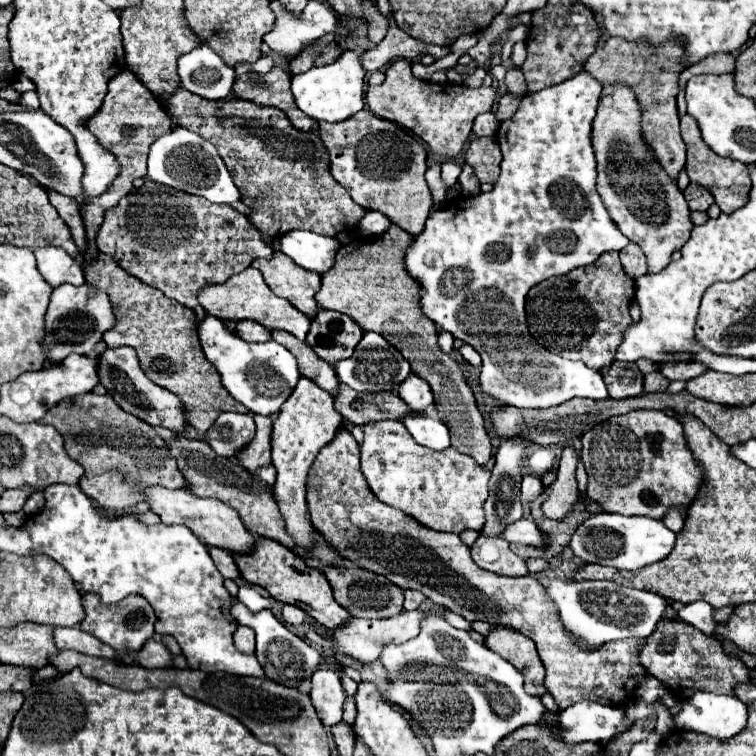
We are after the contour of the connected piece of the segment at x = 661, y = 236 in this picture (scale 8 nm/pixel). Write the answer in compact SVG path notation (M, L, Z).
M626 86L602 90L592 126L592 146L598 160L596 188L612 220L630 242L636 242L644 250L648 272L660 272L670 264L672 254L688 242L694 226L688 218L690 208L676 182L666 176L642 140L640 106Z

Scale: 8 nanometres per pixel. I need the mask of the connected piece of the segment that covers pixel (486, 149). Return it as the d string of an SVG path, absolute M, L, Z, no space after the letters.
M482 138L472 140L466 150L466 160L474 168L480 182L494 184L498 180L502 156L496 140L482 140Z

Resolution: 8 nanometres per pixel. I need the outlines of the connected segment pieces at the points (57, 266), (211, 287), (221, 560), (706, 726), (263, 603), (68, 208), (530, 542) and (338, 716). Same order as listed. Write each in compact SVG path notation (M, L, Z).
M36 248L34 250L38 270L44 276L44 280L54 288L62 284L72 284L72 286L82 286L84 284L84 272L82 264L68 256L62 248Z
M246 268L240 274L234 274L232 278L228 278L222 284L208 284L204 286L204 290L200 290L198 294L198 302L200 306L216 316L216 318L228 318L232 322L240 322L240 320L254 320L258 324L262 324L268 330L280 328L286 330L290 334L294 334L298 340L304 340L308 330L310 330L310 318L306 314L302 314L300 310L296 310L288 300L276 296L264 282L262 274L256 268Z
M208 546L208 552L212 554L212 560L214 560L216 568L220 570L220 574L224 574L224 578L234 580L234 578L238 578L238 576L240 576L238 566L234 564L232 554L228 554L228 550L216 550L216 548Z
M694 692L674 716L680 730L702 732L720 740L736 736L746 726L746 706L736 696L718 696L712 692Z
M242 586L240 592L238 592L238 600L244 602L250 612L260 612L260 610L270 610L272 608L272 602L252 586Z
M48 190L48 196L50 196L52 206L58 210L60 218L68 224L72 238L78 244L80 252L84 254L86 252L86 236L84 236L84 226L82 226L82 218L80 218L80 204L74 198L64 196L64 194L56 194L52 190Z
M522 518L514 524L510 524L504 532L504 538L508 542L526 544L526 546L534 546L534 548L546 548L548 546L548 534L544 534L532 518Z
M320 668L312 674L312 690L310 690L312 704L316 706L318 718L324 724L338 724L342 722L342 706L346 694L340 684L340 674L332 668Z

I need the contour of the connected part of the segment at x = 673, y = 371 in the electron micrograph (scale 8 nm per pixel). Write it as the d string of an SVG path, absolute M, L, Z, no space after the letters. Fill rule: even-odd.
M668 362L668 364L662 364L658 370L668 380L690 380L702 374L706 368L700 362Z

